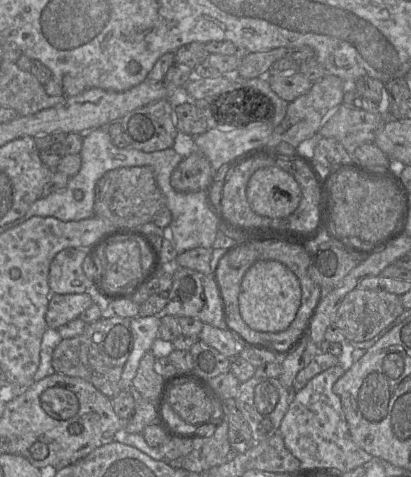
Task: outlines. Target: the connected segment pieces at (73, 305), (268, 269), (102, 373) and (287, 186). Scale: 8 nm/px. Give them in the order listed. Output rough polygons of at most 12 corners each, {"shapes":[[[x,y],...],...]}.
{"shapes":[[[51,294],[45,321],[58,329],[93,304],[91,296]],[[255,262],[238,296],[243,321],[282,332],[301,304],[295,274]],[[100,318],[62,339],[55,372],[111,399],[133,349],[130,319]],[[280,167],[258,169],[246,187],[258,215],[284,218],[301,199]]]}

